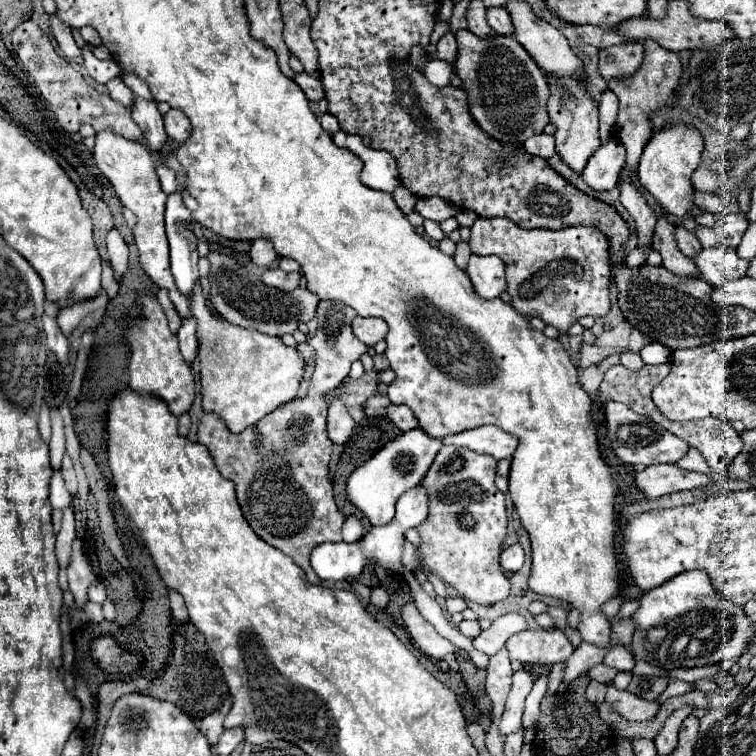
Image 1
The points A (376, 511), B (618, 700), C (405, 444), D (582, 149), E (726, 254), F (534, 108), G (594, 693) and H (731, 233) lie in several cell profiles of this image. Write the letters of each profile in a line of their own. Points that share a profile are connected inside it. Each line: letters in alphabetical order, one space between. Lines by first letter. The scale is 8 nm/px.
A C
B
D
E
F
G
H

